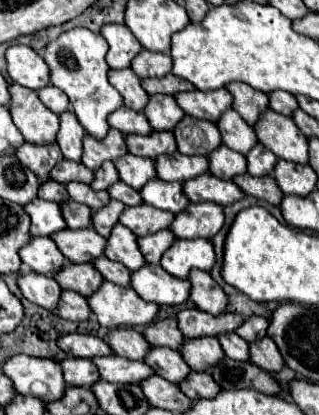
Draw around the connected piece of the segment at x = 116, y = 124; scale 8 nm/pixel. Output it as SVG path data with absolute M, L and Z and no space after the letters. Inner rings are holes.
M120 107L114 113L108 115L108 125L118 129L120 133L138 133L138 135L148 135L152 131L148 119L144 117L144 113L136 113L128 107Z

